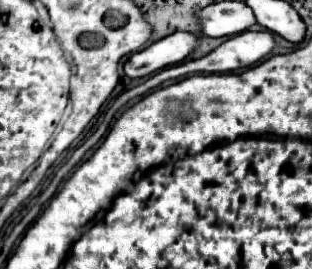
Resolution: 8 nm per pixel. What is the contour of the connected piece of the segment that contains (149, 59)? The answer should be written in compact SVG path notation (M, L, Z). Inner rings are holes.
M190 32L170 34L170 36L150 44L142 52L132 54L128 58L128 62L124 64L124 72L130 78L142 78L142 76L150 76L166 66L180 64L198 46L198 42L200 40Z

